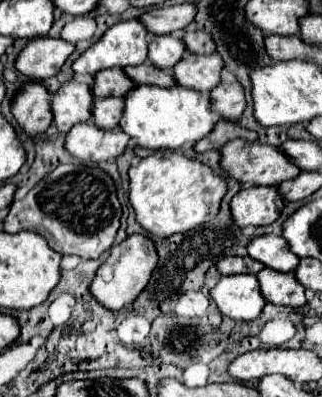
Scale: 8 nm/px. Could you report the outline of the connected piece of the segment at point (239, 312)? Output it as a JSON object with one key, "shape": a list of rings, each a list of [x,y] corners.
{"shape":[[[254,274],[222,276],[210,290],[210,296],[224,316],[244,322],[256,320],[266,304]]]}

